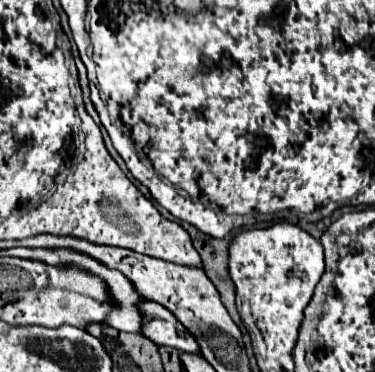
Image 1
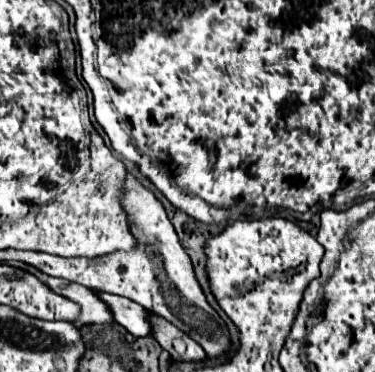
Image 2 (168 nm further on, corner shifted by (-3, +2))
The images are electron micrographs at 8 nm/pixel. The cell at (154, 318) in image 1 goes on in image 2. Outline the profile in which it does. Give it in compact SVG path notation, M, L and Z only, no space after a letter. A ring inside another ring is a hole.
M100 293L100 295L112 307L116 321L122 327L126 327L132 335L138 335L138 337L152 335L152 323L150 323L152 313L148 309L144 309L142 305L126 299L126 297L118 297L118 295L112 295L112 293Z

